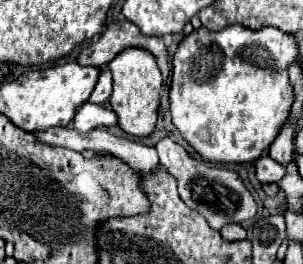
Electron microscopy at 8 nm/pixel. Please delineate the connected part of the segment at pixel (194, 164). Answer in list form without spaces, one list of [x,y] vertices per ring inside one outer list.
[[[163,138],[155,146],[155,150],[159,154],[159,164],[177,180],[177,190],[179,190],[181,200],[189,208],[203,214],[203,218],[209,222],[209,226],[213,230],[221,230],[227,224],[241,224],[243,220],[249,220],[255,216],[257,204],[237,172],[227,170],[227,168],[207,166],[207,164],[191,158],[185,152],[185,148],[179,146],[177,142],[173,142],[171,138]]]

